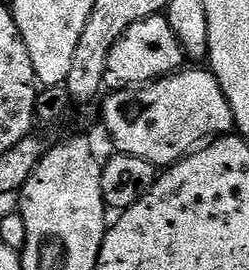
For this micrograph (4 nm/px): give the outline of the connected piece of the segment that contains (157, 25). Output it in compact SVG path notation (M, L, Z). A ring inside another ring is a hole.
M166 17L146 18L133 24L117 40L109 52L109 64L105 68L105 87L108 91L129 90L168 78L185 66L185 55L173 28L169 28Z

